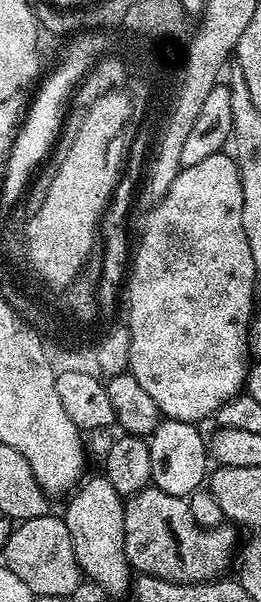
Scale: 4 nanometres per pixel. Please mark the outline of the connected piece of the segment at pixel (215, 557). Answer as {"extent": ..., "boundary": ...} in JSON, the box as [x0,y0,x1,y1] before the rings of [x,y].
{"extent":[124,484,238,582],"boundary":[[[149,484],[144,490],[140,490],[137,494],[132,495],[124,503],[124,543],[126,544],[126,556],[128,557],[128,564],[132,567],[133,571],[140,574],[149,574],[155,578],[161,578],[162,580],[170,580],[171,582],[214,582],[228,570],[228,565],[233,565],[234,559],[238,554],[238,538],[236,542],[236,534],[238,530],[235,525],[221,524],[214,527],[212,530],[202,528],[194,520],[194,516],[190,516],[190,508],[188,507],[187,498],[179,498],[178,496],[170,496],[170,492],[162,492],[158,487]]]}

